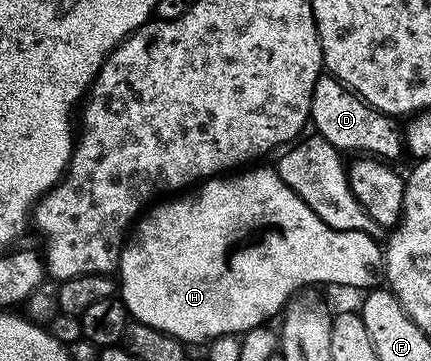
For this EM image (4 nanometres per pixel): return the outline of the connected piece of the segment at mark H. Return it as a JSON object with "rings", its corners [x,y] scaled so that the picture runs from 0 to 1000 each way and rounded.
{"rings":[[[610,457],[464,504],[455,540],[390,548],[378,557],[390,562],[353,571],[311,620],[276,704],[271,742],[271,806],[311,892],[381,917],[427,956],[480,956],[517,931],[582,917],[638,870],[640,881],[680,820],[719,784],[798,784],[805,795],[870,801],[891,781],[893,695],[877,659],[842,640],[768,632],[654,499],[643,471],[601,460]]]}

